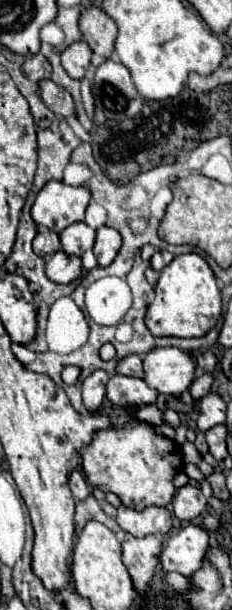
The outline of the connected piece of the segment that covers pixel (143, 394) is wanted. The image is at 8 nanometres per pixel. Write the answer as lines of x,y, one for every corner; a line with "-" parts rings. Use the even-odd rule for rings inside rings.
120,373
112,375
106,385
106,397
114,405
128,405
128,403
156,403
156,389
150,389
144,379
138,377
124,377

